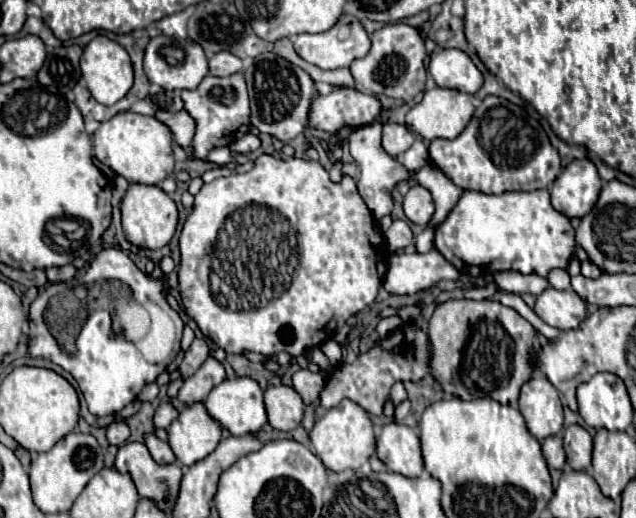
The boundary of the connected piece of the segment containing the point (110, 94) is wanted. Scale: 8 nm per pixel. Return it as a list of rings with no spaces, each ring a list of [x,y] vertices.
[[[96,36],[84,48],[84,54],[80,58],[80,68],[82,68],[82,78],[86,80],[90,94],[104,106],[110,106],[122,100],[134,82],[134,72],[132,72],[132,62],[130,62],[128,52],[118,42],[106,36]]]

